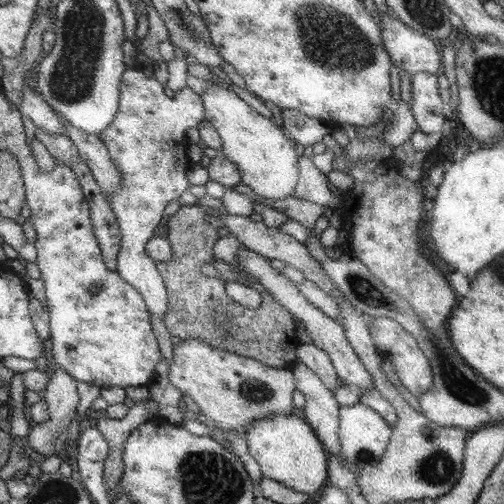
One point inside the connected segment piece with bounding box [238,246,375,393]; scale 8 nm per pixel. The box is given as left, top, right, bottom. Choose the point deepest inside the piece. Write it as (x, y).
(328, 334)

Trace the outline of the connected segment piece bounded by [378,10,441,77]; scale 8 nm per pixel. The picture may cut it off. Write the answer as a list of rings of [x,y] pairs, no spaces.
[[[379,10],[378,13],[382,19],[380,25],[386,51],[394,60],[396,71],[404,69],[411,77],[424,72],[439,75],[441,55],[436,47],[437,41],[412,30],[390,10],[388,16],[383,16]]]

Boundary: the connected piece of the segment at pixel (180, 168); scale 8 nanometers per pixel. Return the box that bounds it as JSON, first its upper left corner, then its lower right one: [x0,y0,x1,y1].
[96,64,205,319]

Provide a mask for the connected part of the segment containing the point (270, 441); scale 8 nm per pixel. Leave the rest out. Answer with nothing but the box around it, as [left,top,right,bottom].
[245,415,328,496]

